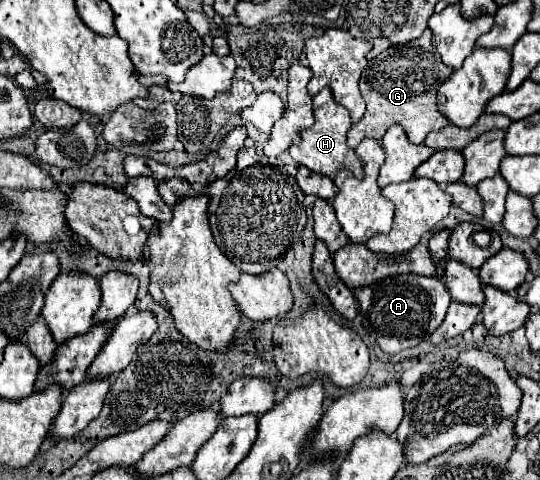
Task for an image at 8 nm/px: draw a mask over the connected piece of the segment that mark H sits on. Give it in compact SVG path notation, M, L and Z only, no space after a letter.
M322 90L318 96L314 96L312 100L314 106L314 126L302 132L302 142L290 148L290 156L298 162L304 164L308 170L324 174L328 178L334 178L340 170L350 170L354 174L356 180L360 180L362 174L362 166L358 162L358 156L354 154L354 150L350 150L346 146L346 132L352 126L352 120L348 116L348 112L344 110L344 106L336 104L330 90Z

